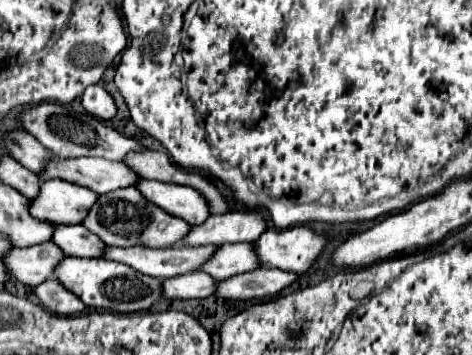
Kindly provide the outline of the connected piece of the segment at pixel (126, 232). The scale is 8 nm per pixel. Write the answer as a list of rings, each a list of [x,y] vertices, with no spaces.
[[[123,188],[109,194],[99,196],[87,218],[83,220],[83,226],[95,232],[107,246],[145,246],[145,248],[169,248],[187,236],[191,232],[191,226],[177,218],[167,214],[163,208],[151,204],[137,188]]]

